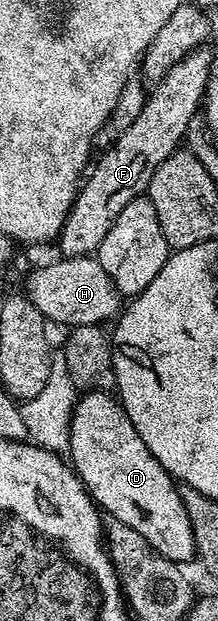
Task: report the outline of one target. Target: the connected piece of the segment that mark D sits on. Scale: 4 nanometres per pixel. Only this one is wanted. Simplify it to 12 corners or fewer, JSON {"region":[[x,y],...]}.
{"region":[[113,393],[74,402],[69,461],[160,556],[195,557],[175,479]]}

